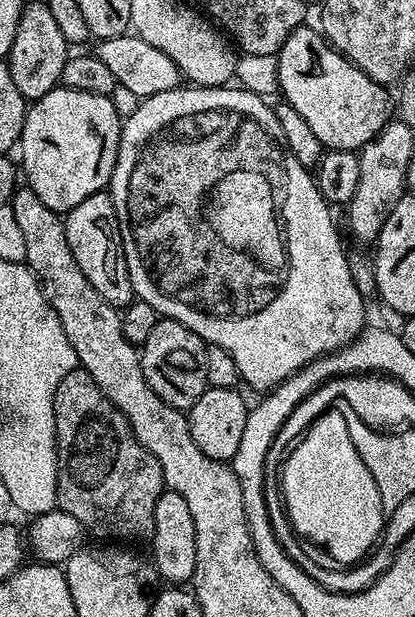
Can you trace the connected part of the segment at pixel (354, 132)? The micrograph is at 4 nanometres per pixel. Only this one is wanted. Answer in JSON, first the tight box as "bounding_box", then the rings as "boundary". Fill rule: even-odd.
{"bounding_box":[277,26,393,152],"boundary":[[[308,26],[294,28],[285,38],[285,42],[279,47],[277,53],[279,62],[279,89],[282,99],[309,122],[309,127],[313,129],[313,134],[321,138],[324,149],[336,148],[337,150],[349,150],[354,152],[363,148],[392,119],[393,100],[387,97],[388,89],[382,84],[373,82],[369,74],[365,74],[351,60],[348,60],[342,52],[332,48],[326,39],[318,31],[315,32]]]}

